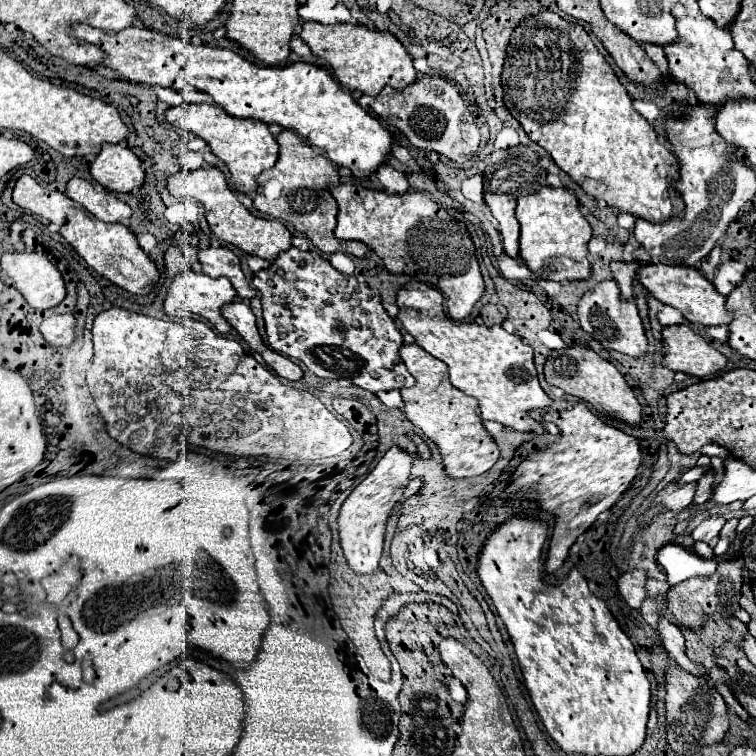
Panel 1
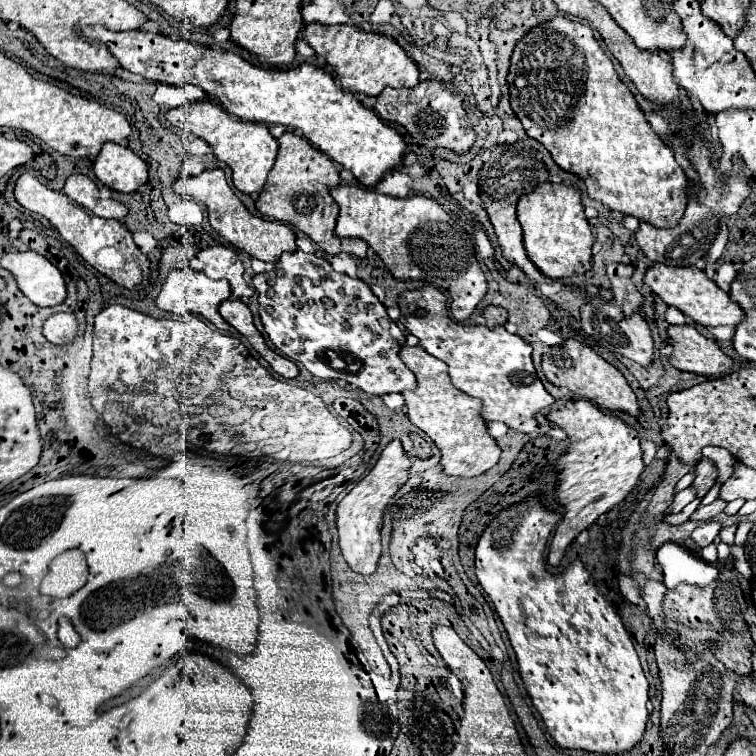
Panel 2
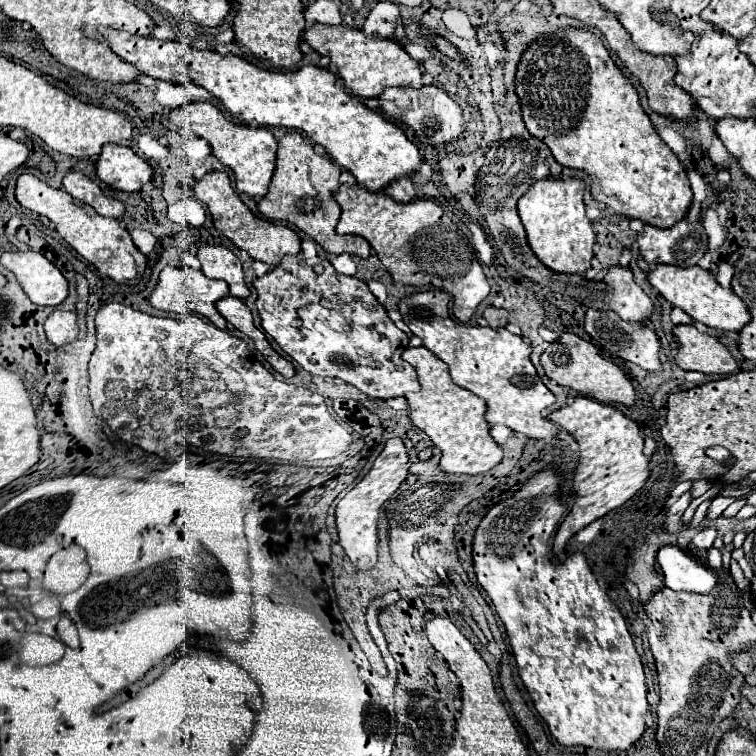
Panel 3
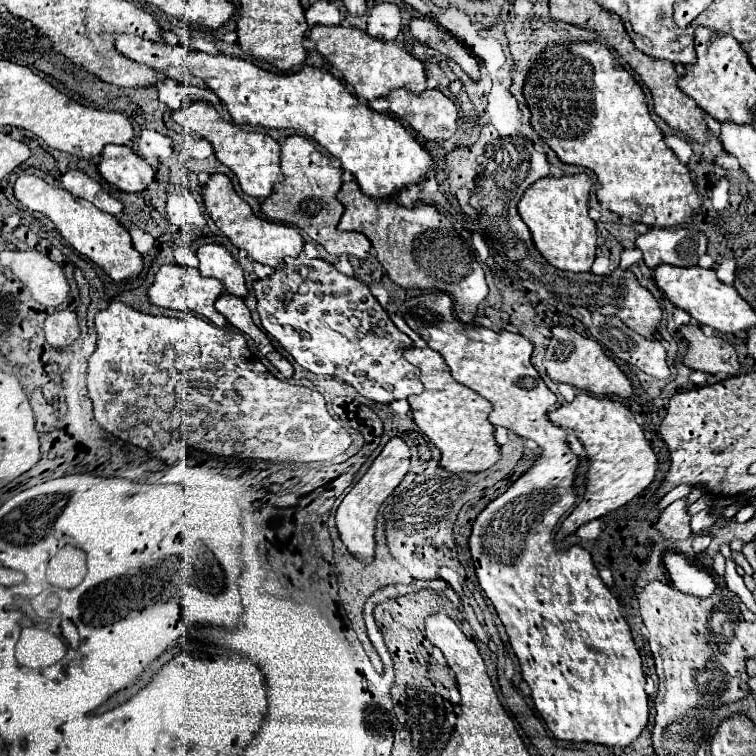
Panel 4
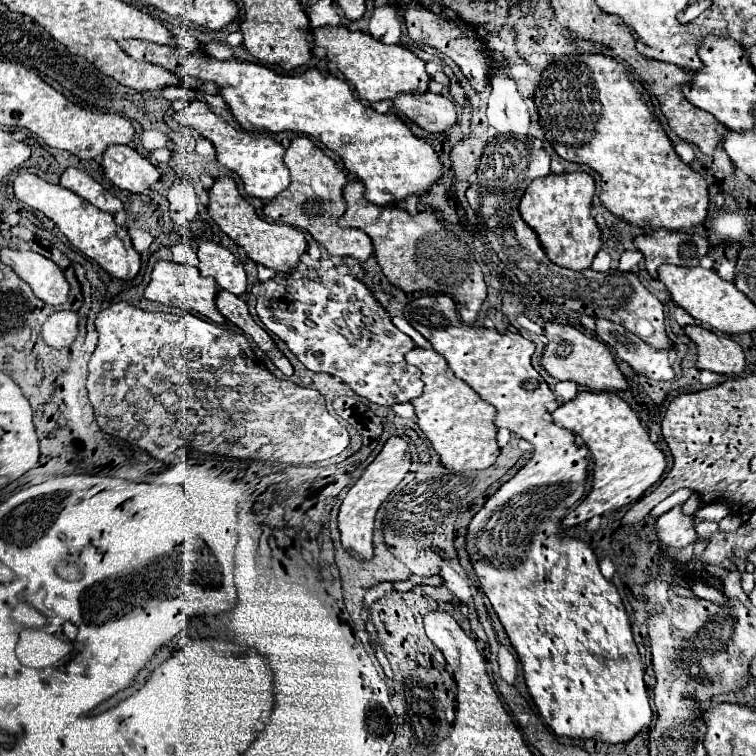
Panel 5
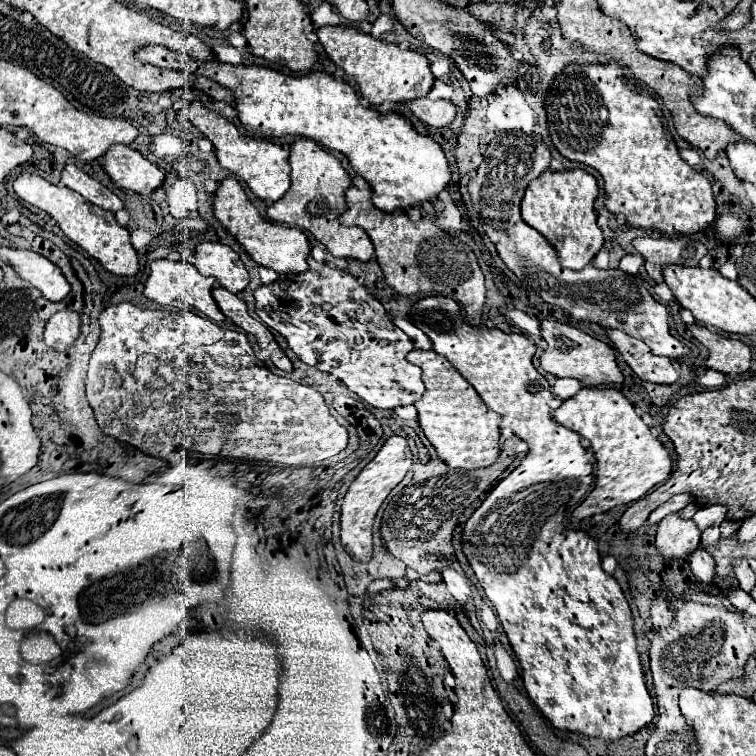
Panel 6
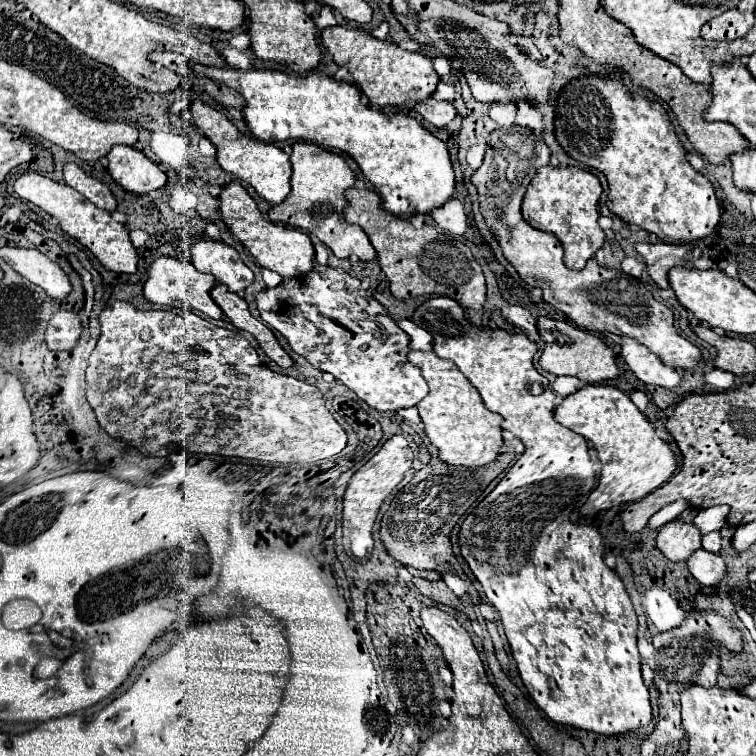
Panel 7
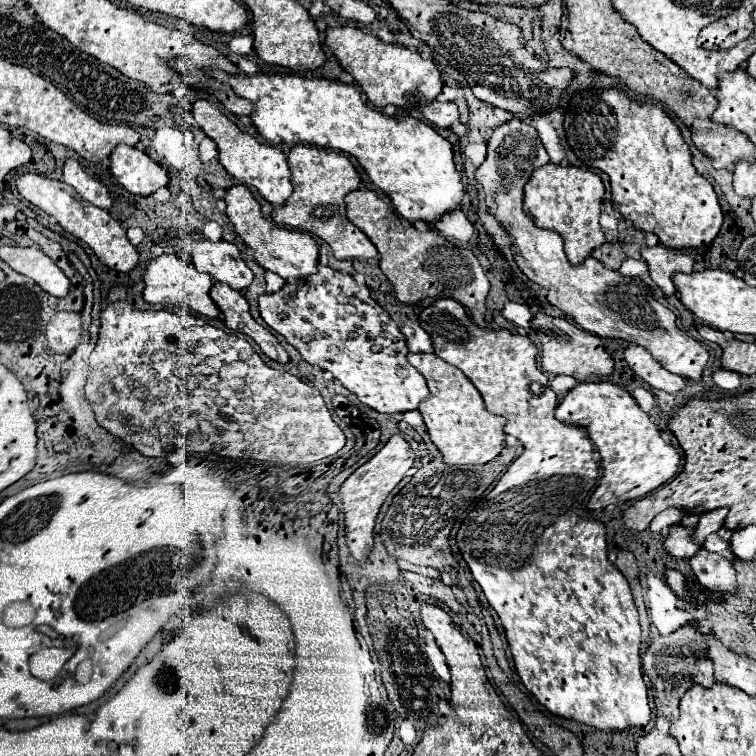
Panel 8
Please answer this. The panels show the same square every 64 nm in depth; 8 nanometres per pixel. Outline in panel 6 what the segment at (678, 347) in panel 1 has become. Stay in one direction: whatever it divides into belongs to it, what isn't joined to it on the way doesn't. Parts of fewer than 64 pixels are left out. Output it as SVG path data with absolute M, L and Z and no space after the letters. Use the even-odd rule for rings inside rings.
M698 324L688 326L688 330L692 332L692 336L698 342L702 342L710 350L710 356L706 360L708 368L724 372L728 376L738 376L738 374L744 374L750 370L752 350L744 342L722 336L714 330L708 330Z

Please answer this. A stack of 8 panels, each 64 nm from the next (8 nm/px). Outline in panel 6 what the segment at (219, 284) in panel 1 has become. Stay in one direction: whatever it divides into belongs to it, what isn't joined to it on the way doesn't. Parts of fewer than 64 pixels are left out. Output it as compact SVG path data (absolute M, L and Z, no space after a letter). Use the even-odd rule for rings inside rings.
M162 258L162 260L154 260L150 264L150 276L146 280L144 296L148 300L158 302L160 306L170 306L170 308L178 308L178 310L194 310L194 312L204 314L212 322L224 322L224 314L220 312L218 304L212 298L214 282L216 282L214 278L202 276L194 264Z

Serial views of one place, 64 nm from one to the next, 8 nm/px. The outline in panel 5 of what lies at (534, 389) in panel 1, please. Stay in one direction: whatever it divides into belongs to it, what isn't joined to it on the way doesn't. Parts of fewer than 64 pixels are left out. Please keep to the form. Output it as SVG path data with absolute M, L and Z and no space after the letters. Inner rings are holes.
M436 294L436 296L422 296L422 298L416 298L412 300L406 308L404 308L404 318L432 344L432 348L442 354L448 362L448 366L452 368L452 372L464 380L468 386L472 386L482 400L486 400L488 404L492 404L498 412L496 416L496 426L506 426L508 430L512 430L514 434L518 434L520 438L528 440L532 446L534 446L534 452L532 452L532 458L528 460L526 466L522 466L508 482L504 482L488 500L486 504L482 506L482 510L470 520L468 524L468 532L466 532L466 552L470 556L470 562L476 570L476 576L478 576L478 582L484 590L484 594L488 596L492 608L496 610L516 654L518 654L518 660L522 662L522 670L524 670L524 680L526 680L526 686L528 686L528 692L534 700L534 704L538 706L538 712L542 714L542 718L548 722L548 726L558 734L558 736L568 736L568 738L594 738L594 740L602 740L602 742L610 742L610 744L618 744L618 742L628 742L632 740L642 728L646 728L652 720L652 708L650 708L650 700L648 700L648 690L646 690L646 684L644 684L644 670L642 670L642 664L640 664L640 654L638 654L638 648L636 648L636 642L634 642L634 636L632 636L632 628L630 628L630 620L628 620L628 614L626 614L626 608L622 604L622 598L616 590L616 586L606 580L598 568L598 558L594 554L594 550L590 548L588 542L580 540L580 538L572 538L572 536L560 536L560 528L562 528L562 518L584 498L586 494L586 478L588 478L588 460L580 454L580 448L576 446L576 436L570 432L570 430L564 430L560 426L554 424L546 404L552 402L556 396L554 392L548 388L548 384L544 382L544 378L532 368L530 364L530 358L534 354L534 342L524 338L522 334L512 334L512 332L498 332L496 328L482 328L482 326L468 326L460 320L458 316L458 310L456 310L456 304L450 296L444 296L444 294Z

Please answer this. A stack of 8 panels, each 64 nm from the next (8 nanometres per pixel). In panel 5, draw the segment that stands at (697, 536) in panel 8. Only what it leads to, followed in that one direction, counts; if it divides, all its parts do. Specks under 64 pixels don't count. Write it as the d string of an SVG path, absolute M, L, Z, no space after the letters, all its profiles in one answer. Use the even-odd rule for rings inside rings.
M706 504L706 506L702 506L700 510L698 510L694 514L694 522L710 522L710 520L714 520L714 522L718 522L718 520L722 520L724 516L728 516L728 506L724 506L724 504Z

